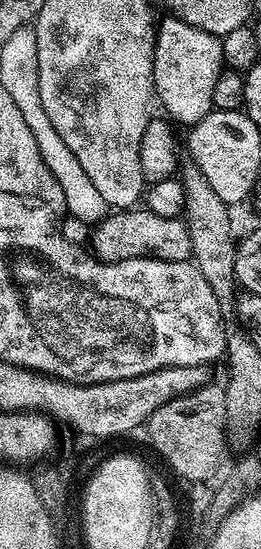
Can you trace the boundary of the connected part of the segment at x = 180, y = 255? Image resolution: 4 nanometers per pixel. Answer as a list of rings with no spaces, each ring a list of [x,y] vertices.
[[[144,206],[116,210],[105,216],[91,229],[90,251],[96,259],[107,264],[126,262],[130,258],[184,261],[192,255],[189,230],[183,219],[164,218],[162,214],[149,212]]]

